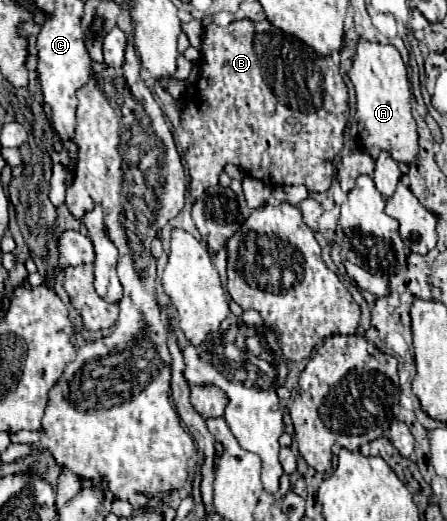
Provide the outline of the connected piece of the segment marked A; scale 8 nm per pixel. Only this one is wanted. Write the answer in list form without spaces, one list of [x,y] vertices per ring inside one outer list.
[[[358,39],[348,75],[356,91],[356,113],[350,124],[350,135],[358,149],[374,159],[380,151],[388,151],[394,161],[412,163],[418,153],[418,133],[410,111],[412,91],[408,71],[398,49],[392,45]]]

